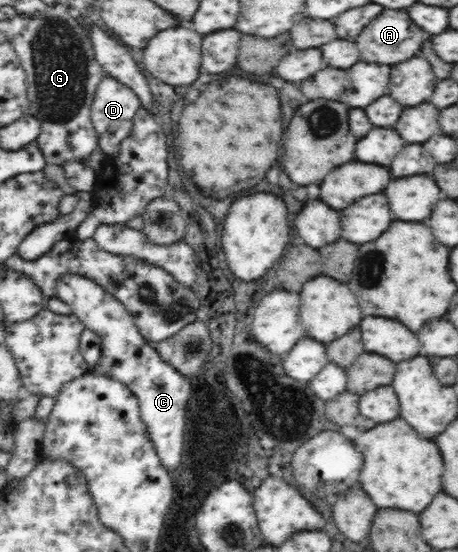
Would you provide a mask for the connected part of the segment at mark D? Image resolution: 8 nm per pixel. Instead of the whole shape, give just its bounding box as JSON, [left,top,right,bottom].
[91,75,140,156]

